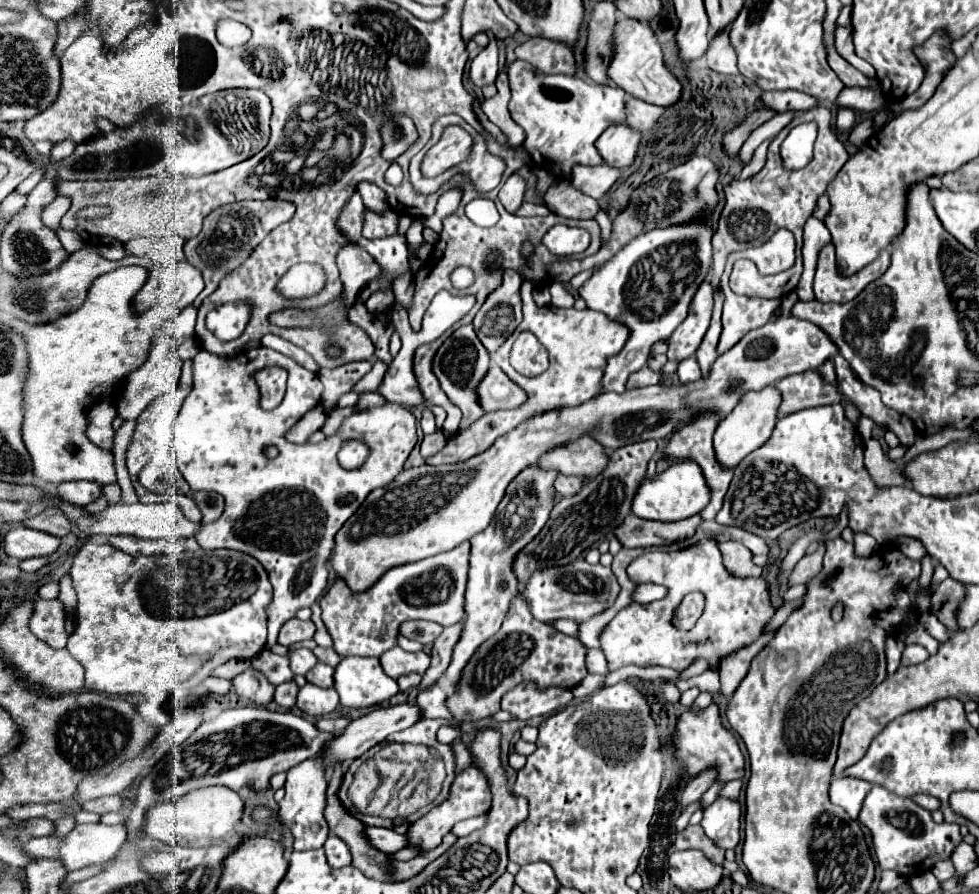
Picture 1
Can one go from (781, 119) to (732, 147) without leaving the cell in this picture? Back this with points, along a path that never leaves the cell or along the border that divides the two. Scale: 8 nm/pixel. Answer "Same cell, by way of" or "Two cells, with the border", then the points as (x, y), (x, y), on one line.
Two cells, with the border (739, 155), (741, 147), (749, 138), (749, 135), (757, 127), (769, 121), (771, 117), (774, 117), (776, 112)

